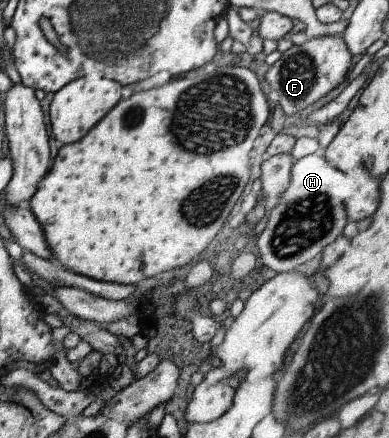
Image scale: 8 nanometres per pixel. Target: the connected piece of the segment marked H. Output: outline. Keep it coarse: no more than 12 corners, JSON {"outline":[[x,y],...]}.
{"outline":[[322,154],[290,170],[260,260],[294,270],[342,234],[340,174]]}

